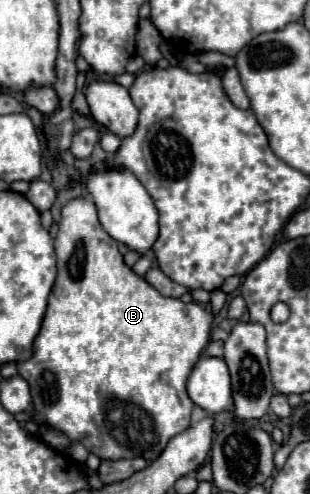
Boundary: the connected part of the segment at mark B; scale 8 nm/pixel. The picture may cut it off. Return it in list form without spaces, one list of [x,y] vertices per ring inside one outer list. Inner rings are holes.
[[[84,197],[70,199],[62,209],[62,219],[60,219],[58,227],[60,229],[54,239],[58,277],[56,277],[56,283],[54,283],[52,293],[48,297],[48,309],[44,313],[42,325],[40,325],[40,333],[36,335],[34,345],[32,345],[34,357],[30,357],[26,361],[18,361],[16,363],[18,373],[28,381],[28,385],[32,389],[30,391],[32,405],[46,419],[46,423],[50,423],[54,429],[66,433],[72,441],[82,441],[90,453],[96,453],[100,459],[112,459],[112,461],[134,459],[134,457],[144,457],[146,461],[154,461],[160,457],[160,453],[164,451],[168,441],[176,433],[188,429],[188,425],[190,425],[194,403],[186,393],[186,379],[188,379],[190,371],[194,369],[194,365],[198,363],[198,357],[210,339],[210,327],[212,327],[214,317],[212,317],[212,313],[202,309],[198,303],[182,303],[180,299],[172,299],[172,297],[164,297],[164,295],[156,293],[156,289],[152,289],[152,285],[148,285],[142,277],[134,275],[132,269],[124,265],[124,259],[118,253],[118,243],[112,241],[112,237],[108,237],[108,233],[98,223],[96,205],[90,199],[84,199]]]

